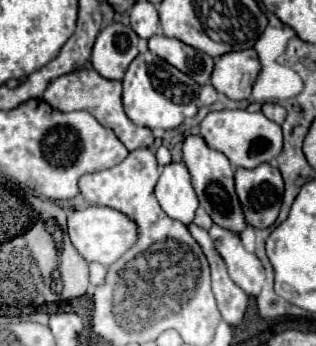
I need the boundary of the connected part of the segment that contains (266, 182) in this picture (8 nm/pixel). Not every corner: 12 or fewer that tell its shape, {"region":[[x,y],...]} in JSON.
{"region":[[271,164],[235,170],[235,188],[253,228],[275,224],[283,178]]}

